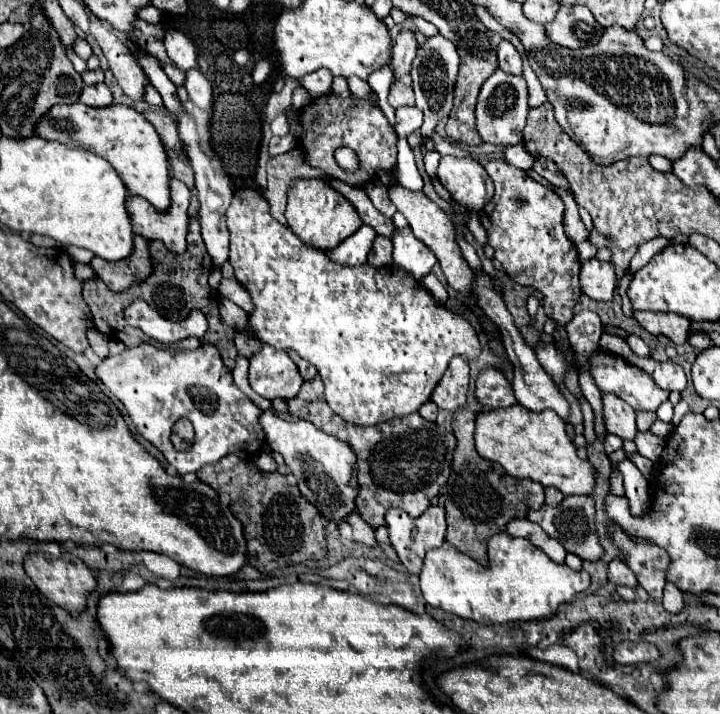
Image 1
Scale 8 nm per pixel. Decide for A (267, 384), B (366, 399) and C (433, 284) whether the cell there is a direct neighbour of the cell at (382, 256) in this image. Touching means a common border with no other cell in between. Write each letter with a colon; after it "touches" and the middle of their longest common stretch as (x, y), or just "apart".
A: apart
B: touches (380, 266)
C: apart

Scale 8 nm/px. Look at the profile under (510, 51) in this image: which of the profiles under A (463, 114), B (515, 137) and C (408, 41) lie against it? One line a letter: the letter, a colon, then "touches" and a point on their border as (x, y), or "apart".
A: touches (496, 57)
B: touches (509, 72)
C: apart

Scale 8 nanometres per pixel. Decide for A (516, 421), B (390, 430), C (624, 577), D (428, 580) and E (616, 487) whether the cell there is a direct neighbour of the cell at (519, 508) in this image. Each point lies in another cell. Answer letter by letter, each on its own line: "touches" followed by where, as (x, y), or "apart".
A: touches (499, 463)
B: touches (452, 456)
C: apart
D: touches (470, 556)
E: apart

